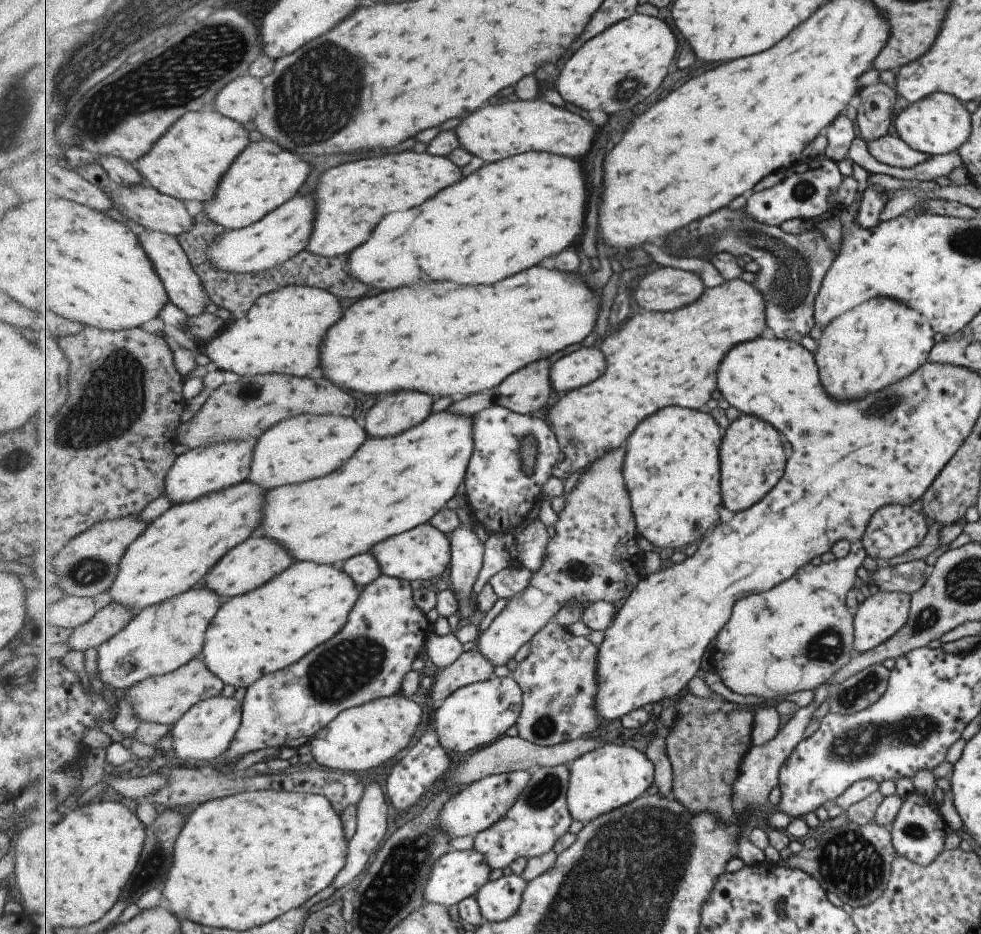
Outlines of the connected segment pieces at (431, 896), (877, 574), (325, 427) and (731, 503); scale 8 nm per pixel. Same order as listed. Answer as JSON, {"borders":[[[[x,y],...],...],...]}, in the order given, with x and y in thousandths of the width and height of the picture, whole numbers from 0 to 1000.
{"borders":[[[[486,908],[457,912],[445,921],[441,934],[438,934],[437,949],[434,953],[434,965],[457,970],[467,970],[475,961],[485,957],[498,944],[501,925]]],[[[942,599],[925,601],[912,606],[895,605],[887,623],[896,633],[931,636],[937,632],[946,617],[947,608]]],[[[308,443],[296,445],[284,454],[279,454],[270,465],[263,468],[264,475],[260,478],[259,495],[255,500],[253,514],[260,516],[262,520],[268,520],[272,525],[288,518],[307,518],[327,510],[335,510],[337,505],[346,503],[374,471],[374,461],[370,460],[362,448],[352,445],[319,445],[319,443]]],[[[761,443],[752,445],[741,459],[735,488],[737,540],[748,549],[755,549],[776,537],[797,514],[803,495],[793,457]]]]}

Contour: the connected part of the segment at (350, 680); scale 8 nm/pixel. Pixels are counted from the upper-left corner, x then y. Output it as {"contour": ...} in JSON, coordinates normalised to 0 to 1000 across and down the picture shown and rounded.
{"contour":[[[389,615],[368,634],[357,664],[344,681],[295,715],[268,723],[251,738],[247,779],[226,816],[266,801],[307,801],[351,760],[409,742],[411,728],[429,700],[440,668],[425,649],[417,621]]]}

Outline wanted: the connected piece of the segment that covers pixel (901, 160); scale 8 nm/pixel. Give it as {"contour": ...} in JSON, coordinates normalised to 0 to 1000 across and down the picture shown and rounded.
{"contour":[[[904,143],[897,146],[894,150],[883,152],[883,156],[886,165],[894,173],[899,173],[904,178],[929,180],[929,178],[943,173],[947,169],[943,164],[929,161],[916,147]]]}

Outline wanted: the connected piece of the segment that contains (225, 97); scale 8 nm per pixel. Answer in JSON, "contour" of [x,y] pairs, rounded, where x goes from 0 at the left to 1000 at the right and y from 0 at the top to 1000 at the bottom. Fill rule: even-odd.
{"contour":[[[260,81],[242,84],[226,96],[219,105],[219,119],[238,126],[240,131],[259,130],[270,116],[270,92]]]}

